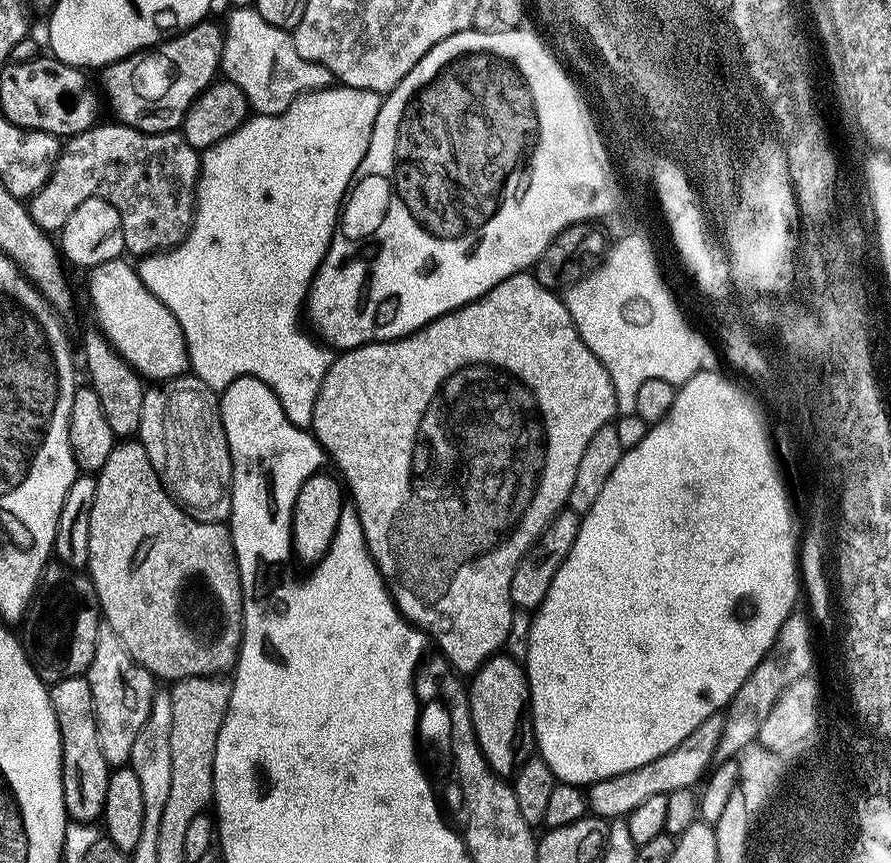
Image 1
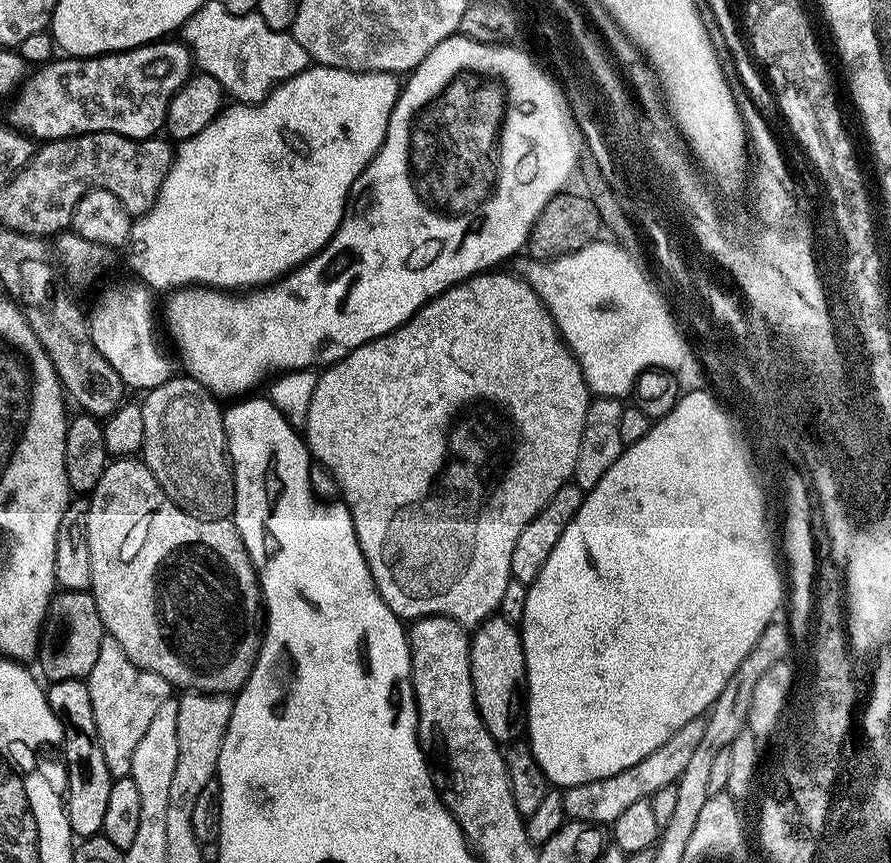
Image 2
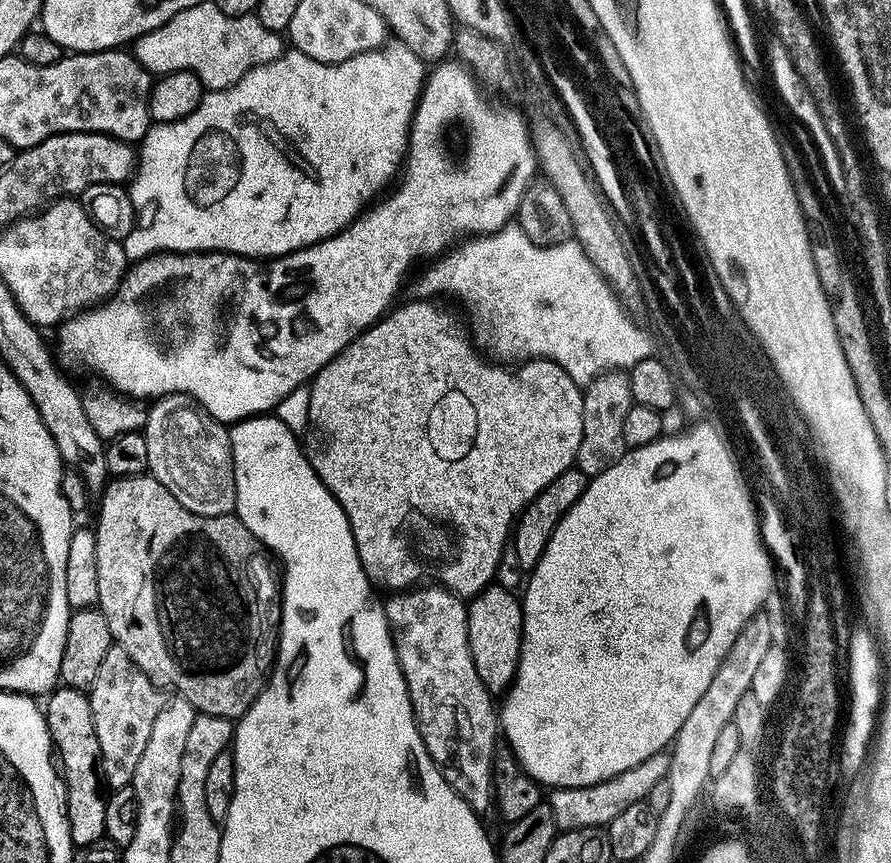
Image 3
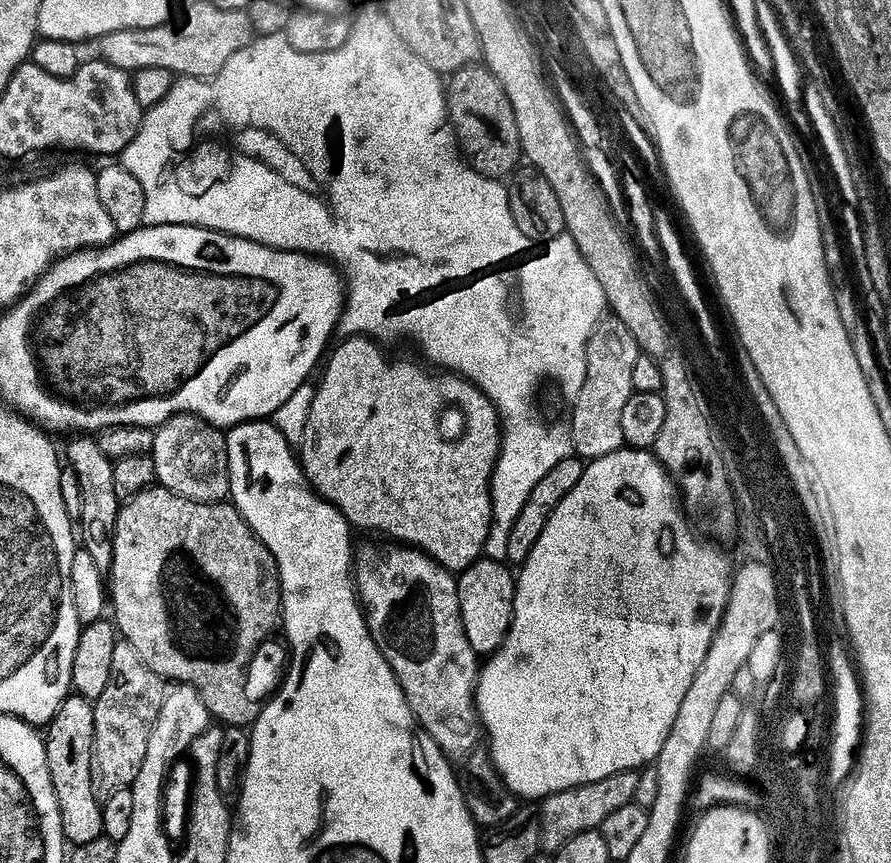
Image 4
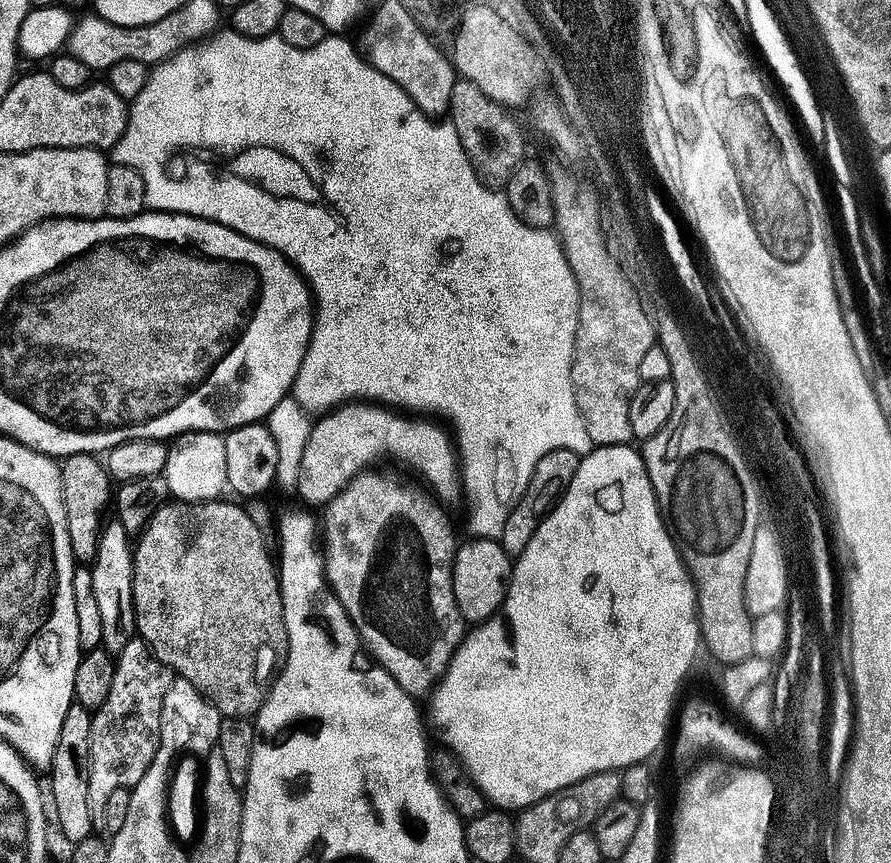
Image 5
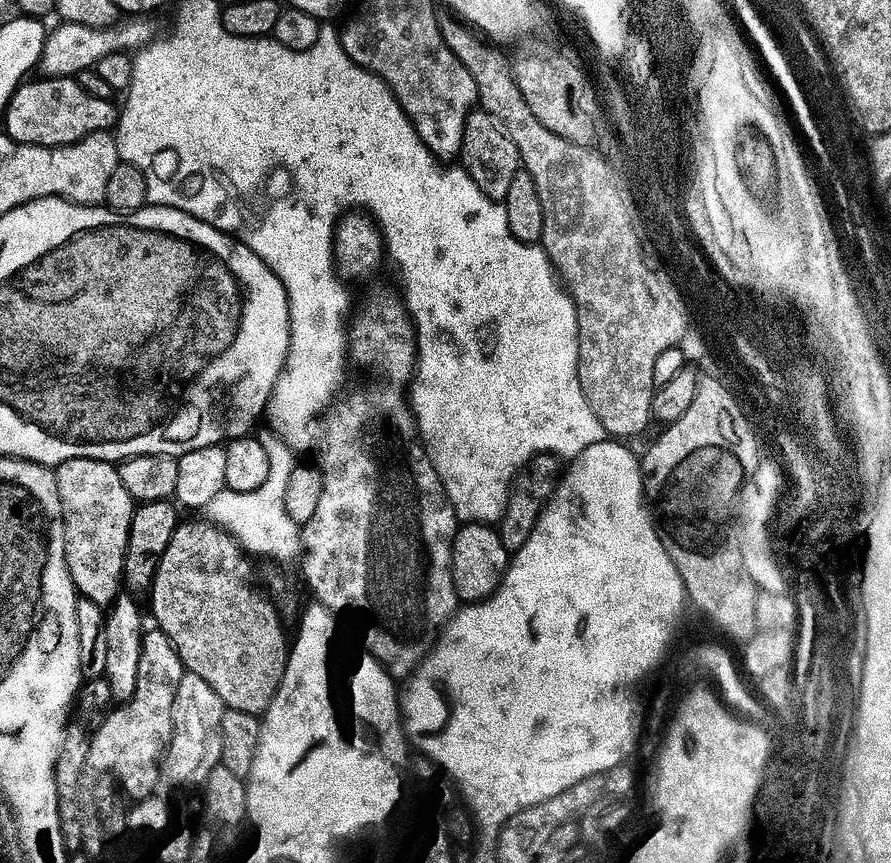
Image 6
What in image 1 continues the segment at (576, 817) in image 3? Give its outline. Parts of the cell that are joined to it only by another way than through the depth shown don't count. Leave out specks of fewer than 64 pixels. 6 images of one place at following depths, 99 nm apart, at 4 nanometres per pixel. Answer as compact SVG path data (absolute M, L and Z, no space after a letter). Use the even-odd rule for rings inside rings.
M723 715L711 716L682 742L670 754L650 762L646 766L638 766L638 770L630 770L626 774L618 774L614 778L606 778L602 782L591 785L587 789L588 806L593 817L605 822L622 820L638 806L642 806L649 798L670 797L676 791L695 789L696 784L703 785L706 777L713 771L716 751L718 750L719 740L722 738L725 717Z

